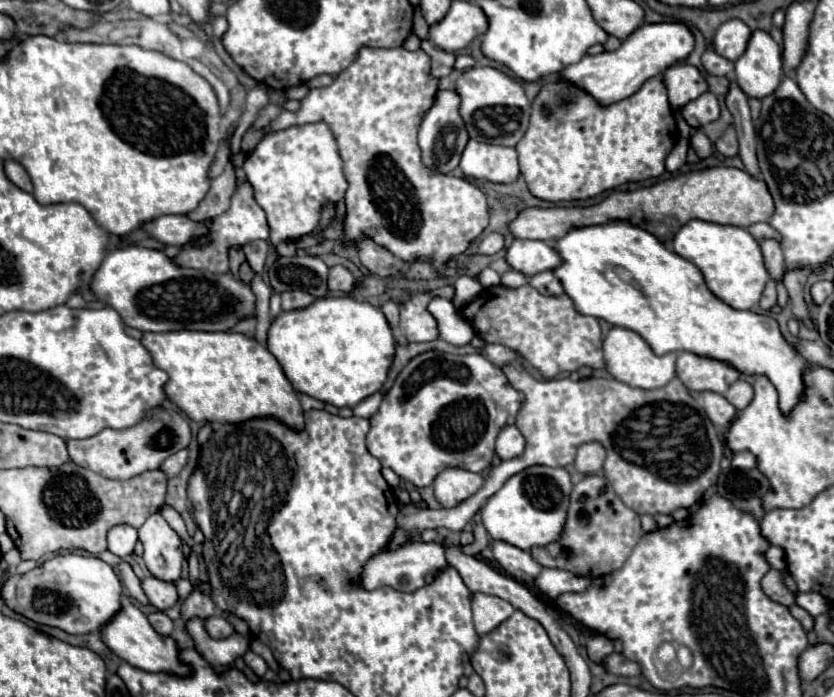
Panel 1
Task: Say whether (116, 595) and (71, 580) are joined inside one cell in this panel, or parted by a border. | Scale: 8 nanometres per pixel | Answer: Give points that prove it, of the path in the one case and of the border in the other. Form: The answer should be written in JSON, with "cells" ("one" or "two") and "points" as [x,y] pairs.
{"cells":"one","points":[[72,582]]}

